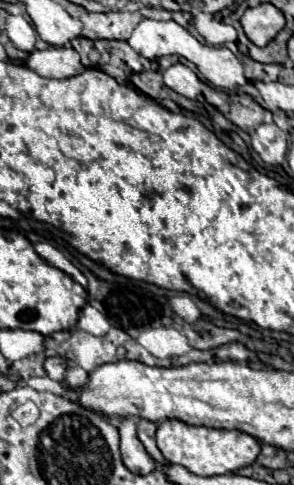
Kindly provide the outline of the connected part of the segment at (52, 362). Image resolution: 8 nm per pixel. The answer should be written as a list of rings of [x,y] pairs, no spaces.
[[[52,356],[52,358],[46,358],[44,368],[46,368],[48,378],[62,382],[62,380],[64,380],[64,372],[66,372],[66,368],[68,368],[68,364],[66,364],[66,360],[64,360],[62,356]]]

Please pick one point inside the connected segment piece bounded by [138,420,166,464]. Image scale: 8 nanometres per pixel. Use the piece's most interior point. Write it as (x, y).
(146, 429)

